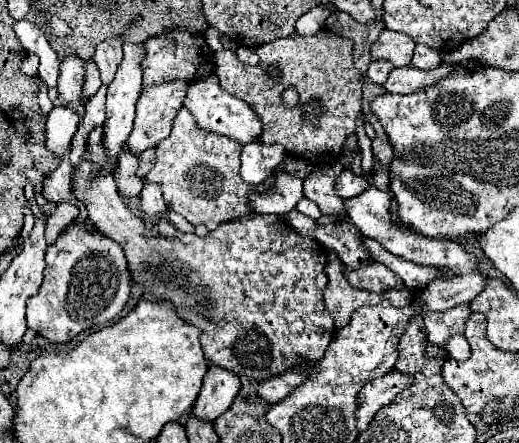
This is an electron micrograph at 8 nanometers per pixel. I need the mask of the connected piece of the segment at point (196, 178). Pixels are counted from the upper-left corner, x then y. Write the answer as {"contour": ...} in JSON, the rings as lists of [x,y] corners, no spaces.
{"contour":[[[182,107],[174,119],[172,133],[156,147],[154,167],[142,179],[144,183],[160,185],[164,201],[170,205],[172,211],[180,213],[192,225],[204,223],[212,231],[220,223],[250,215],[248,195],[252,191],[264,191],[268,189],[268,185],[272,185],[272,179],[268,179],[264,187],[248,187],[238,173],[240,153],[240,143],[218,133],[200,129],[192,113]]]}

